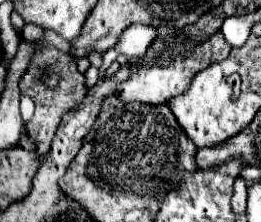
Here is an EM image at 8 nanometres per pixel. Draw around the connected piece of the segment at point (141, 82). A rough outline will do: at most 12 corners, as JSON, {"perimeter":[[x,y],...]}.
{"perimeter":[[217,32],[169,68],[135,68],[115,90],[123,102],[165,104],[193,74],[225,60]]}

